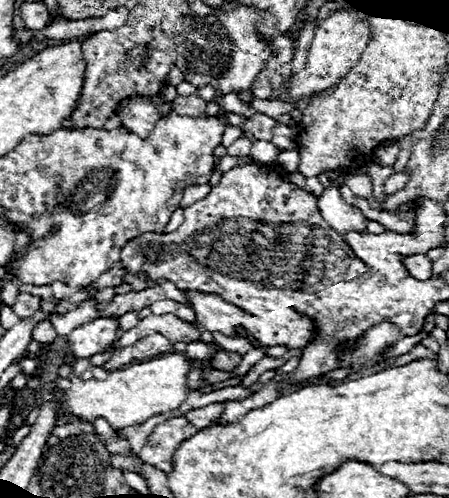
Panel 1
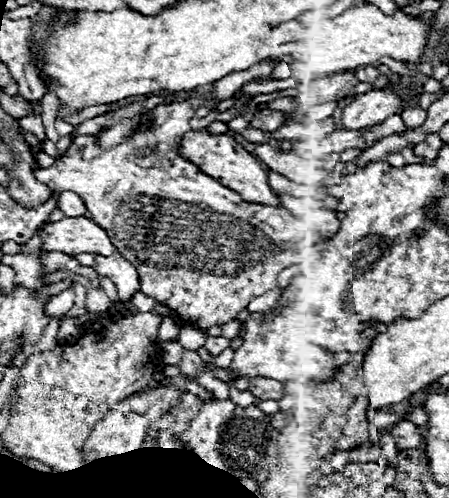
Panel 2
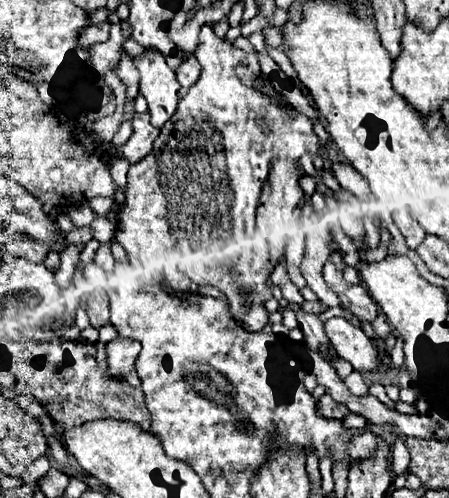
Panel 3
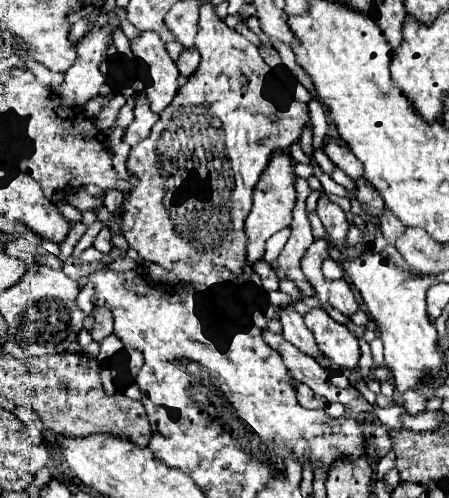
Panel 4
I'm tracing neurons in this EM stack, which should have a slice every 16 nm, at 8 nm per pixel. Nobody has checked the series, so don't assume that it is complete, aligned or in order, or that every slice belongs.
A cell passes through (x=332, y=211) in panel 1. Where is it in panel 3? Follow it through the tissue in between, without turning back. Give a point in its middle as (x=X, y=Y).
(x=141, y=143)

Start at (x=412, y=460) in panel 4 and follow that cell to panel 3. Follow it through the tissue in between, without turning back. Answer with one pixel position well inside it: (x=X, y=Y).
(x=441, y=464)

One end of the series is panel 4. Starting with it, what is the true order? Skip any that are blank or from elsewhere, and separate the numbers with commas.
4, 3, 2, 1

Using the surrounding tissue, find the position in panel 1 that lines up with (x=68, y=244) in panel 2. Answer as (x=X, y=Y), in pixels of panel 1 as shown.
(x=392, y=241)

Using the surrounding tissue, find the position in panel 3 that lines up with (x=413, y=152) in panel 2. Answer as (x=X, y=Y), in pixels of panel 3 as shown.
(x=322, y=396)

